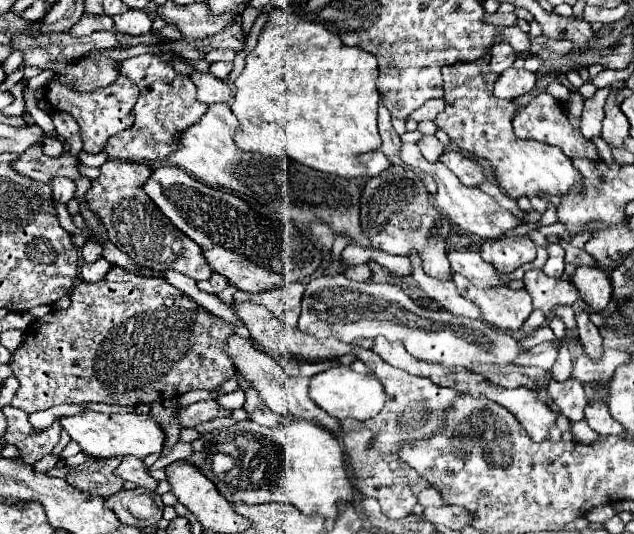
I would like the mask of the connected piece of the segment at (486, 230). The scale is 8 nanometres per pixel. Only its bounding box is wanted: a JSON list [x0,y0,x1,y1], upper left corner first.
[400,142,518,238]

